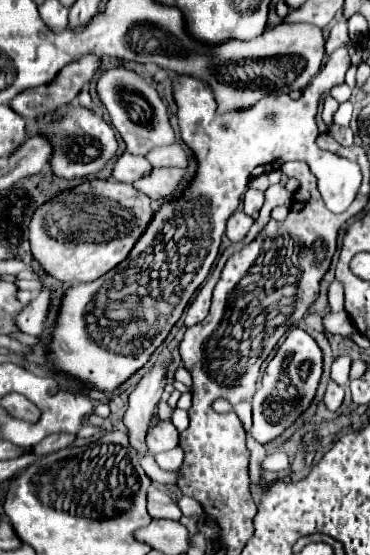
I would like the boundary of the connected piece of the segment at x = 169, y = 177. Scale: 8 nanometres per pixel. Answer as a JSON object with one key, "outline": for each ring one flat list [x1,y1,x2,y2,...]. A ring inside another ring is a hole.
{"outline":[[151,168,151,174,147,178,141,178,139,182,133,182,133,186,147,194,151,200,169,200,173,198,179,188,187,182,185,170,181,168]]}

